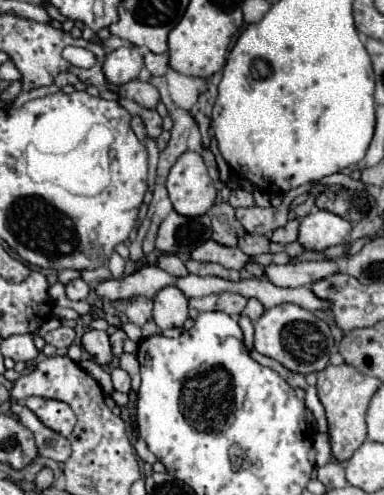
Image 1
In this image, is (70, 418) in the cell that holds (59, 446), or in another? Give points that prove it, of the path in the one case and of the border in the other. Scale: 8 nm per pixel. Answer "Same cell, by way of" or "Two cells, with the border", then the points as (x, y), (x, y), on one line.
Two cells, with the border (25, 402), (47, 428), (55, 430), (61, 436), (68, 437)

